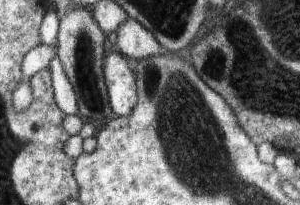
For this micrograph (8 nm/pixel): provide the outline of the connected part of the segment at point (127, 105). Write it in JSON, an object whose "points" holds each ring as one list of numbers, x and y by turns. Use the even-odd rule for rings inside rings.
{"points":[[106,53,102,71,109,104,115,117,130,115,137,104,136,79,128,59,121,53]]}

